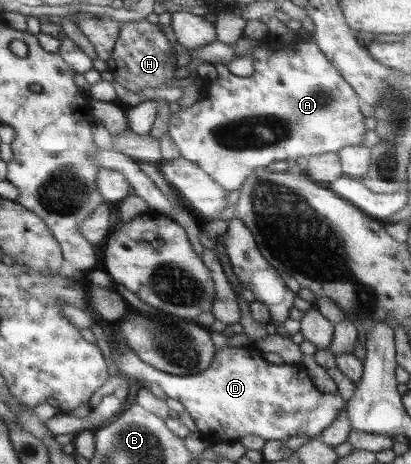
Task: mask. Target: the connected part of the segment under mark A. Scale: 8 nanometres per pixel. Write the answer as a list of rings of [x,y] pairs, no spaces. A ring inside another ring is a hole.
[[[242,34],[232,45],[237,56],[245,56],[245,52],[251,50],[253,72],[250,76],[235,76],[227,71],[225,64],[213,63],[217,77],[205,79],[198,100],[191,106],[179,107],[168,120],[167,133],[181,152],[181,157],[193,161],[196,168],[203,170],[225,192],[237,190],[258,167],[264,168],[276,160],[297,160],[362,144],[366,131],[364,117],[359,111],[361,101],[356,92],[312,40],[283,46],[277,42],[271,46],[259,42],[255,46],[255,42]]]

